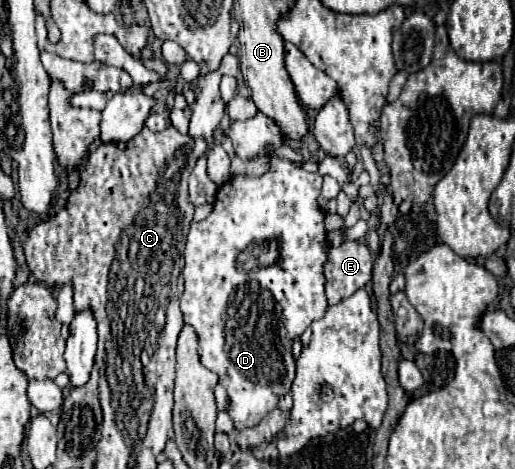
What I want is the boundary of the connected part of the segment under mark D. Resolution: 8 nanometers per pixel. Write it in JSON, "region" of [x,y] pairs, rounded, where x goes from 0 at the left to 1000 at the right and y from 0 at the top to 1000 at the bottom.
{"region":[[[526,337],[522,367],[515,367],[503,380],[487,380],[487,375],[445,380],[421,405],[414,452],[398,469],[375,473],[371,490],[363,499],[363,525],[359,525],[359,537],[355,537],[355,550],[359,550],[359,571],[355,571],[359,618],[355,618],[355,631],[348,640],[351,665],[355,665],[355,687],[383,704],[383,712],[386,712],[383,716],[383,725],[386,725],[383,755],[390,763],[390,776],[398,785],[406,785],[410,793],[417,793],[425,802],[425,819],[437,823],[437,832],[445,840],[441,883],[449,887],[460,917],[499,908],[499,900],[507,900],[507,891],[538,866],[538,853],[565,832],[565,814],[573,806],[573,768],[569,768],[569,755],[565,755],[565,733],[577,716],[584,716],[604,695],[608,682],[619,682],[635,661],[627,563],[635,559],[639,520],[635,520],[635,495],[631,495],[631,478],[627,478],[627,448],[616,435],[616,418],[619,418],[619,405],[623,405],[623,384],[627,384],[623,371],[596,367],[588,358],[573,358],[573,350],[561,345],[561,341]]]}

